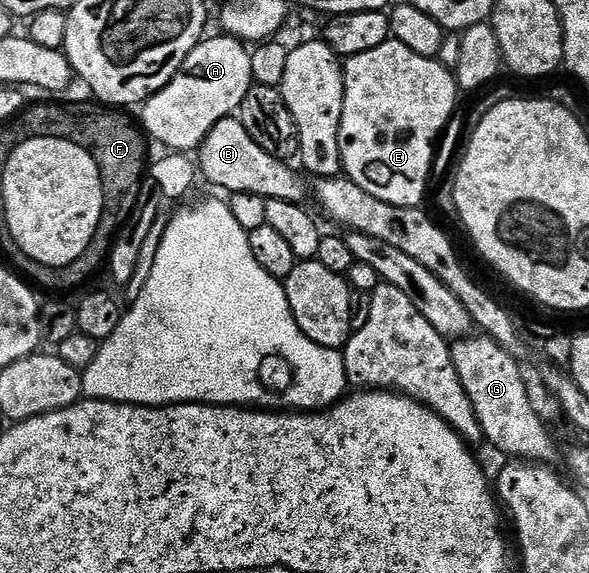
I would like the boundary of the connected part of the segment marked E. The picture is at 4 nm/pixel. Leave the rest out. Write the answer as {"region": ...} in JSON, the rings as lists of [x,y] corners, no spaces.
{"region":[[[389,39],[367,54],[355,54],[344,61],[345,97],[339,126],[339,150],[344,175],[367,194],[400,208],[415,208],[425,196],[429,171],[433,168],[433,143],[453,116],[459,89],[454,73],[437,59],[415,54],[403,42]]]}

